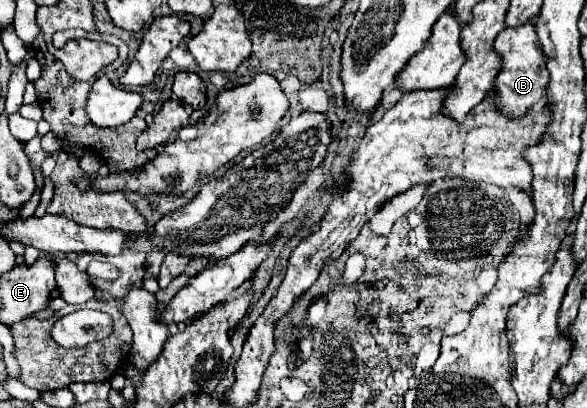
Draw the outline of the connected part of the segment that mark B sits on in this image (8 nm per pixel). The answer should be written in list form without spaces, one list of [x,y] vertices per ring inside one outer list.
[[[535,18],[527,20],[525,24],[519,24],[517,28],[505,28],[499,32],[495,40],[495,50],[499,52],[503,60],[503,68],[499,76],[495,78],[497,86],[497,108],[505,112],[505,116],[523,116],[531,106],[545,104],[545,92],[549,84],[549,70],[545,66],[545,56],[541,52],[537,30],[535,30]]]

